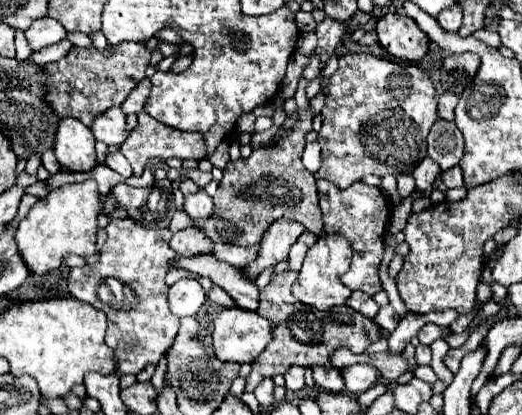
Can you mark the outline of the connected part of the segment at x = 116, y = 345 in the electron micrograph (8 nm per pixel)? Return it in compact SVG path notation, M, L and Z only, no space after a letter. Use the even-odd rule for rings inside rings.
M114 219L106 227L106 235L108 237L98 263L74 267L68 273L68 293L102 309L108 315L110 323L106 331L106 343L114 351L116 373L136 375L148 363L158 363L160 357L172 347L178 333L180 321L168 309L168 285L164 281L172 261L178 259L178 255L168 245L172 237L170 229L146 229L132 223L132 219ZM110 277L130 287L134 295L114 297L110 291L108 297L100 299L100 287L106 285L106 279Z

